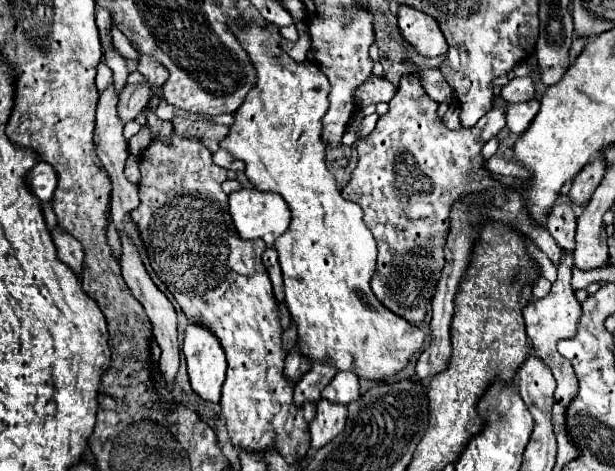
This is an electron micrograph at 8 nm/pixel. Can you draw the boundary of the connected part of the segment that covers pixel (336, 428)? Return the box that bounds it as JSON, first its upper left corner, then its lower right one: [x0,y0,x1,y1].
[309,399,347,449]

